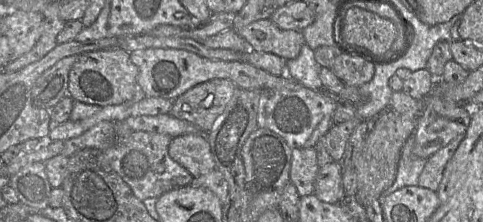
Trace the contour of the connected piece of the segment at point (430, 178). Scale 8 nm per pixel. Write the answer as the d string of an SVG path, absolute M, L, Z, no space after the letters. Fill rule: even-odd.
M464 135L456 137L427 159L425 167L419 177L418 186L437 192L443 178L445 167L463 138Z

